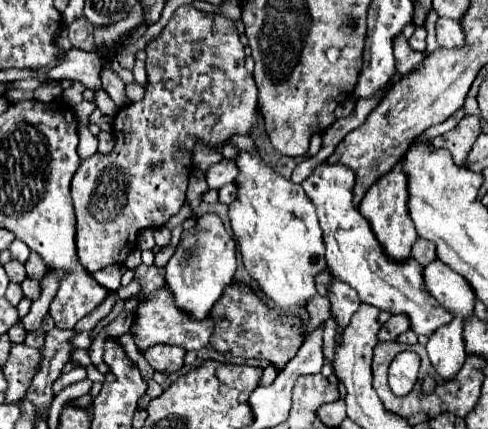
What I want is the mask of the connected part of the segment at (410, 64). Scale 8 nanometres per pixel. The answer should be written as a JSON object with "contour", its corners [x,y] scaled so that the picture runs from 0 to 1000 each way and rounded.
{"contour":[[[818,84],[818,89],[809,93],[809,140],[814,140],[814,163],[818,163],[826,177],[834,177],[838,168],[846,168],[846,163],[855,163],[855,159],[863,154],[863,145],[871,140],[871,126],[846,117],[846,112],[834,103],[830,84]]]}

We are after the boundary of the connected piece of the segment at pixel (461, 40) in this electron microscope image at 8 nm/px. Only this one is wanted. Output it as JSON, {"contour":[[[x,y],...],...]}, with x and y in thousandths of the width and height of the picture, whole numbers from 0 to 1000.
{"contour":[[[900,42],[895,47],[895,98],[904,112],[941,117],[953,103],[953,79],[949,79],[945,56],[936,47]]]}

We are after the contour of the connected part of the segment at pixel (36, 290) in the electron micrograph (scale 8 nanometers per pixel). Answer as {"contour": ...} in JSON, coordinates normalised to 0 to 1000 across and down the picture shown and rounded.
{"contour":[[[55,648],[43,667],[47,667],[47,685],[51,685],[59,699],[76,699],[76,695],[84,690],[84,667],[80,667],[76,653]]]}

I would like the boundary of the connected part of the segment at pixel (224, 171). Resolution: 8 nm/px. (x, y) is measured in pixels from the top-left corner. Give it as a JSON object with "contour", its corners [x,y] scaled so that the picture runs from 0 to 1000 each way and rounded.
{"contour":[[[453,373],[449,382],[432,387],[420,406],[428,438],[453,438],[486,415],[486,382],[477,373]]]}

